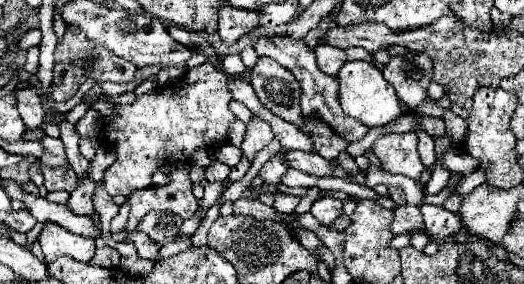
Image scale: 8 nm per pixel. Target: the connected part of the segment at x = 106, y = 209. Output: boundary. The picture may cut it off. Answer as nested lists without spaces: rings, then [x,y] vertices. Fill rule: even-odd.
[[[98,187],[98,189],[96,189],[94,205],[96,205],[96,213],[98,213],[98,217],[100,217],[102,239],[106,241],[106,245],[114,247],[116,241],[112,241],[112,237],[110,237],[110,221],[118,215],[118,205],[112,201],[112,197],[106,193],[104,187]]]

